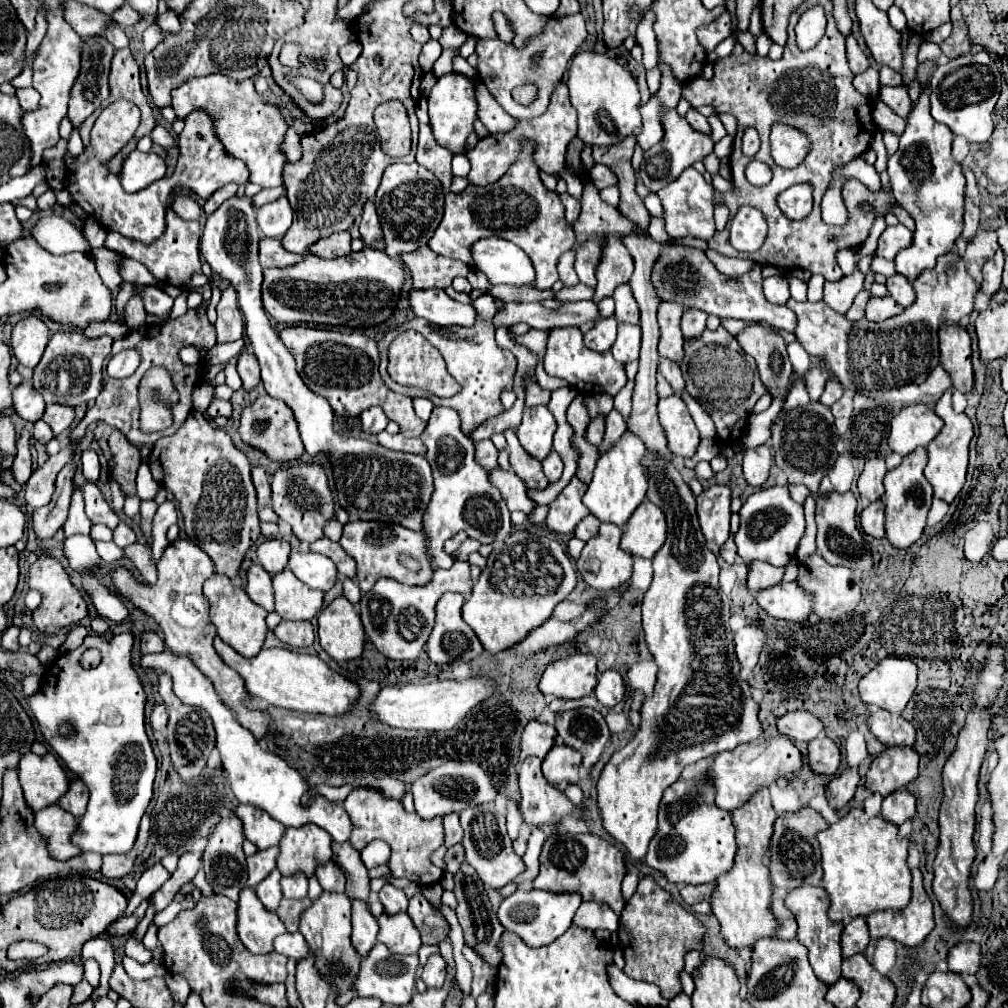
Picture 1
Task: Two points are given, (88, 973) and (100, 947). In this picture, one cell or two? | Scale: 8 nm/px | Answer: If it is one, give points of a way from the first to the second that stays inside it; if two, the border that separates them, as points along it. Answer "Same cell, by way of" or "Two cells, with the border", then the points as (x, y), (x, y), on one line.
Two cells, with the border (82, 961), (88, 960), (89, 958), (94, 958), (99, 963), (101, 969), (100, 986), (97, 990), (94, 991)

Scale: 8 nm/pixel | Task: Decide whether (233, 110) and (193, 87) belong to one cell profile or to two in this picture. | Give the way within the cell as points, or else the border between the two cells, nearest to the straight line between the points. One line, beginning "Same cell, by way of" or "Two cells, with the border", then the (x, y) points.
Same cell, by way of (213, 94)

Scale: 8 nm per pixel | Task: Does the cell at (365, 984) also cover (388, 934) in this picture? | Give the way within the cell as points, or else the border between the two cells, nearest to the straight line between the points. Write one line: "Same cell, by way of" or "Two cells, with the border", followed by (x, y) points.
Two cells, with the border (378, 941), (385, 944), (385, 946), (391, 952), (393, 952), (393, 954), (400, 954), (405, 956), (417, 955)

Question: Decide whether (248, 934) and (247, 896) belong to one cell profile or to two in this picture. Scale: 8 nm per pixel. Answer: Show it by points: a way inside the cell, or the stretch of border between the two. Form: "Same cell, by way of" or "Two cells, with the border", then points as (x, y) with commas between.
Same cell, by way of (245, 915)

